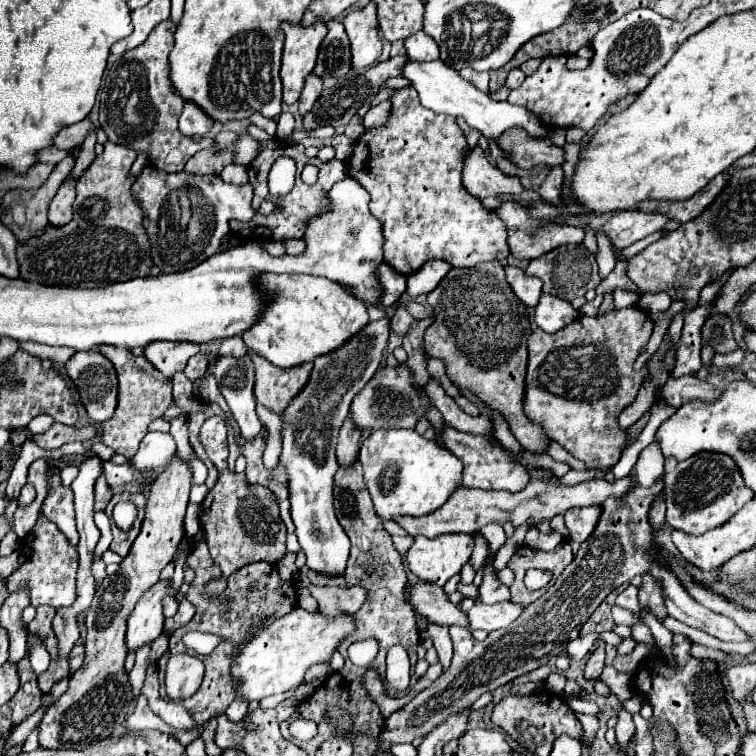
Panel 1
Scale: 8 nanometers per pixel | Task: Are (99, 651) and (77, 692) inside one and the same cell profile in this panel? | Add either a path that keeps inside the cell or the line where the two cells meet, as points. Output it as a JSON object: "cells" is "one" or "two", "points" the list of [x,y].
{"cells":"one","points":[[101,675]]}

